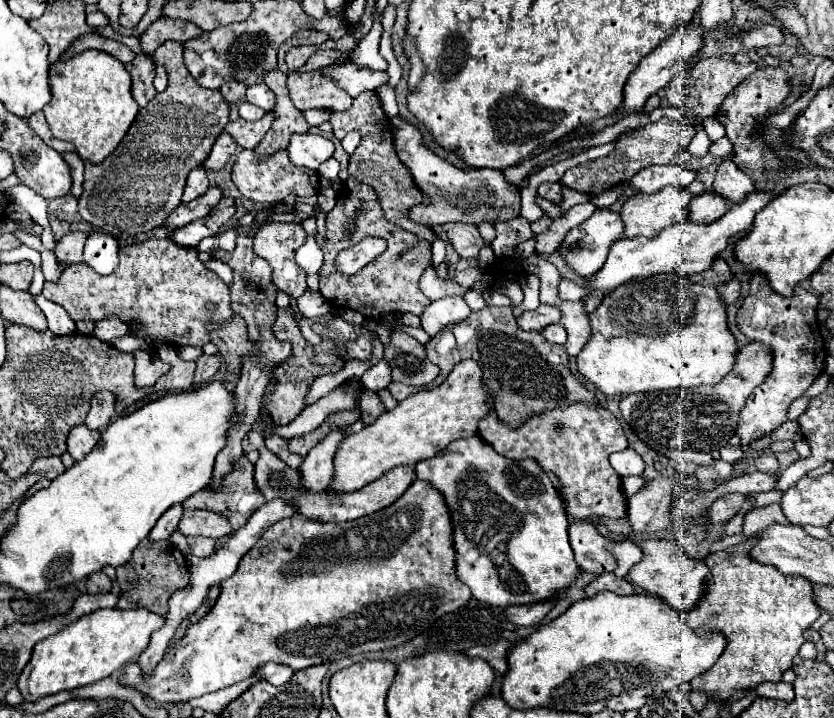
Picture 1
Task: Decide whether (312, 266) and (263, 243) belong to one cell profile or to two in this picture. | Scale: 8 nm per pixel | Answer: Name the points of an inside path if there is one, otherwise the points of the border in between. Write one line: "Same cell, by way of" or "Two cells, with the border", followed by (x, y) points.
Two cells, with the border (302, 225), (307, 236), (304, 244), (296, 250), (295, 261), (307, 273), (307, 287)

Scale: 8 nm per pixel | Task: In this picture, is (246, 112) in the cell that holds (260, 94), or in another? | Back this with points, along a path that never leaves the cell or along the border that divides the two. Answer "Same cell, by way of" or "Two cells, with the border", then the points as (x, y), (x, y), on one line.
Two cells, with the border (247, 101), (250, 104), (254, 104), (254, 106), (263, 108), (267, 113)

